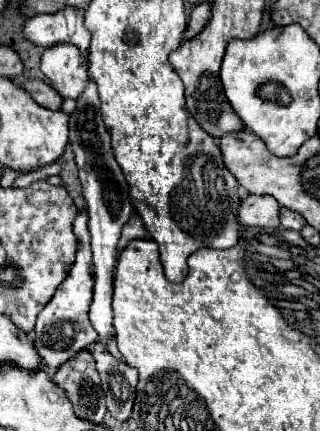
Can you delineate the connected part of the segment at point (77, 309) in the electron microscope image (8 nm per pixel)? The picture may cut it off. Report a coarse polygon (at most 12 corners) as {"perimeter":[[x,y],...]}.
{"perimeter":[[87,212],[75,266],[39,312],[33,344],[57,370],[97,340]]}

